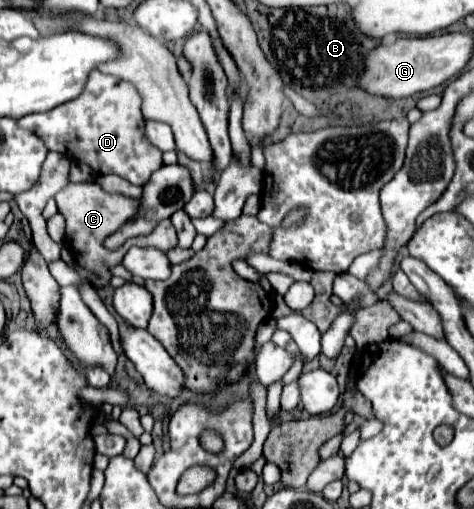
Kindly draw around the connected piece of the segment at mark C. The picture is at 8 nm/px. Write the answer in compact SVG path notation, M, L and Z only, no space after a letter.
M70 183L68 187L64 187L62 191L56 193L58 213L64 215L64 219L66 219L66 245L72 251L76 265L92 273L90 281L92 281L94 287L108 285L110 267L120 265L124 253L132 245L140 245L140 247L152 245L152 247L158 247L162 251L170 251L170 249L174 249L178 245L176 230L171 220L165 219L158 224L159 231L158 227L156 227L150 235L128 239L116 251L106 249L104 239L108 235L112 235L116 229L120 229L120 213L126 213L126 201L136 201L136 199L128 199L124 195L118 195L118 193L106 193L106 191L102 191L102 187L98 183Z

